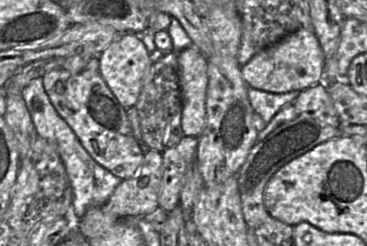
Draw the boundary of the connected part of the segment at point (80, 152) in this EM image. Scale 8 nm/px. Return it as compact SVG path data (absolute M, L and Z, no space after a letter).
M42 78L32 80L22 89L21 95L30 112L36 133L53 143L65 166L73 190L71 215L81 218L93 206L102 207L110 198L122 179L99 165L83 147L75 132L57 113L43 87Z

